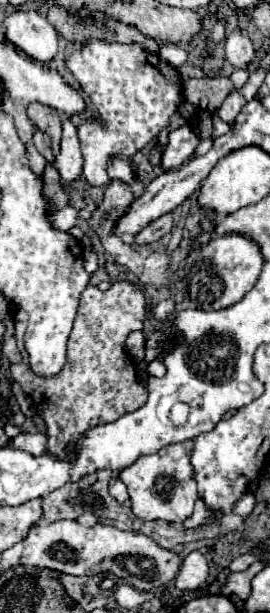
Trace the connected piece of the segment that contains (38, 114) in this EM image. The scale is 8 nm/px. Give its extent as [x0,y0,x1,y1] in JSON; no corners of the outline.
[28,102,62,154]

